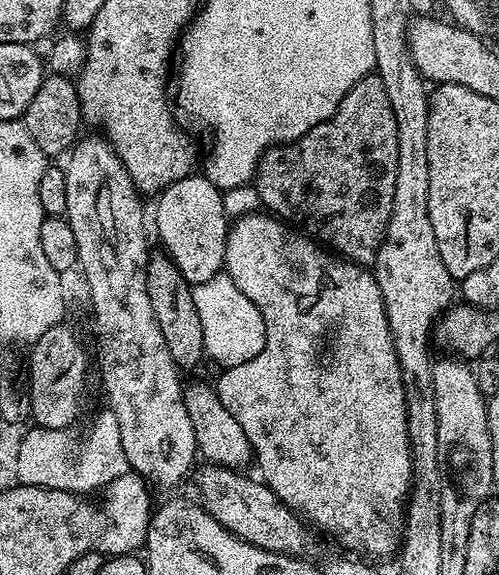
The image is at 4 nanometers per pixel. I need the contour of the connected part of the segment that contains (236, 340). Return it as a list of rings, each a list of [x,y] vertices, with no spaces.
[[[223,271],[215,273],[206,283],[193,286],[192,294],[194,295],[194,307],[198,311],[202,324],[205,354],[211,360],[225,369],[249,362],[250,359],[261,353],[262,347],[265,345],[265,323],[262,321],[261,312],[242,291],[238,290],[237,284],[230,279],[228,273]]]

